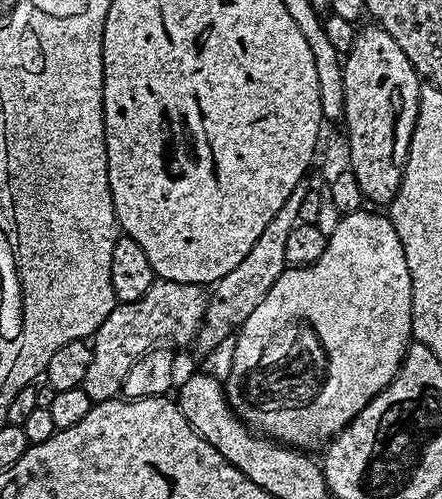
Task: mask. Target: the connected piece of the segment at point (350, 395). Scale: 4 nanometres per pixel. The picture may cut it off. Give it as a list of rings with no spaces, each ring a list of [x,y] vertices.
[[[363,209],[341,216],[336,231],[326,240],[324,253],[320,253],[315,263],[307,263],[305,267],[287,266],[260,305],[237,328],[234,360],[228,364],[228,370],[236,373],[251,367],[254,359],[258,359],[258,347],[266,343],[270,331],[290,319],[290,315],[310,315],[314,327],[322,331],[326,351],[334,359],[330,383],[326,383],[326,391],[322,391],[322,399],[314,407],[280,413],[246,410],[240,418],[271,441],[295,449],[321,448],[394,380],[412,342],[412,277],[408,273],[408,260],[404,258],[404,245],[396,237],[389,214],[377,215]]]

